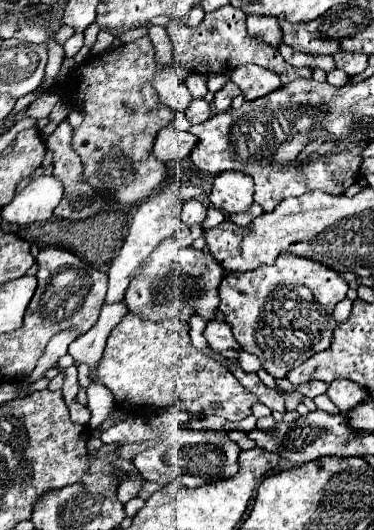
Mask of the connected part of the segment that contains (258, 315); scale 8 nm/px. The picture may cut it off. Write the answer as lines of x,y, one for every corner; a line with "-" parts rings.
282,253
272,265
260,265
258,269
244,273
228,273
218,291
222,299
220,311
226,315
226,323
232,327
232,333
240,347
246,353
256,355
262,361
262,367
274,379
284,379
290,369
302,365
314,353
330,349
336,329
332,309
346,297
348,283
334,269
328,269
316,261
296,257
292,253

